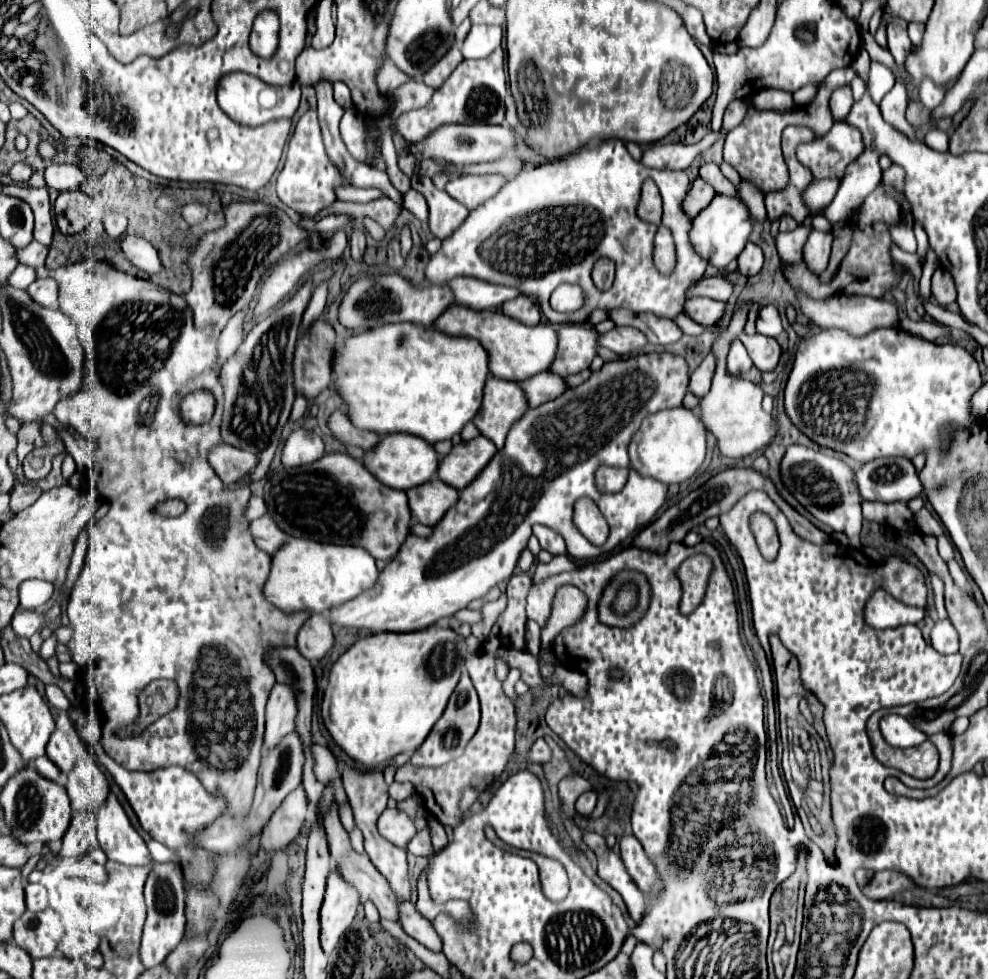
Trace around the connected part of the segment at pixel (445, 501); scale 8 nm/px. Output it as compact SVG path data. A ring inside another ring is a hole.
M432 478L418 488L406 490L410 514L416 522L426 526L436 526L446 510L458 500L458 490L444 484L438 478Z

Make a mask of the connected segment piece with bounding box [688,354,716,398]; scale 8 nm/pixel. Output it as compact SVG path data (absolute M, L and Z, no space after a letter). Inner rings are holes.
M708 354L704 360L702 360L702 364L692 372L692 376L690 376L690 392L694 394L694 396L698 396L698 398L702 398L702 396L706 396L706 392L710 390L710 380L712 380L712 376L714 376L714 368L716 368L716 362L714 362L714 356L712 354Z

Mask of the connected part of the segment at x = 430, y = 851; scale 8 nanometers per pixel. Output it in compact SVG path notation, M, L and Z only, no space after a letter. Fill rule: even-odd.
M428 826L424 830L420 830L408 842L408 852L412 852L414 856L424 856L424 858L432 858L434 856L434 846L432 846L432 838L430 838L430 828Z

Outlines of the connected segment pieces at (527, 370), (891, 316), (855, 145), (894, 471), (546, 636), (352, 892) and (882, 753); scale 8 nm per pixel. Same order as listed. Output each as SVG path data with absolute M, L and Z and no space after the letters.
M452 302L446 308L446 312L442 316L438 316L434 326L436 326L436 330L450 334L450 336L466 336L466 338L480 340L480 344L488 352L490 374L504 378L504 380L514 380L514 382L526 380L528 376L534 376L536 372L548 370L548 366L554 360L556 344L558 344L556 330L552 326L544 326L544 324L526 326L526 324L520 324L520 322L508 318L500 310L478 312L472 308L464 308L462 304L456 304L456 302Z
M796 292L796 296L802 304L802 312L812 322L816 322L820 328L838 328L838 330L846 330L850 336L864 336L876 328L896 328L898 326L898 306L884 298L840 294L830 300L812 300L812 298L806 298L802 292Z
M836 122L832 130L820 138L798 145L796 156L799 162L810 168L814 180L842 178L846 166L860 156L864 142L860 132L850 124Z
M878 458L862 464L856 472L860 496L880 502L908 502L922 494L922 484L908 458Z
M562 586L556 592L550 622L546 624L546 628L542 628L542 646L550 648L554 642L554 636L560 630L573 625L584 616L586 606L588 606L588 598L582 590L574 586Z
M334 868L328 876L328 886L324 895L324 904L320 910L322 934L320 942L326 954L336 949L337 944L348 926L356 916L356 908L360 904L358 890Z
M878 712L868 718L866 729L874 744L874 754L884 766L898 768L914 778L932 778L934 776L934 772L938 768L938 752L930 742L922 742L920 746L914 746L912 752L894 752L894 748L888 746L880 734Z

